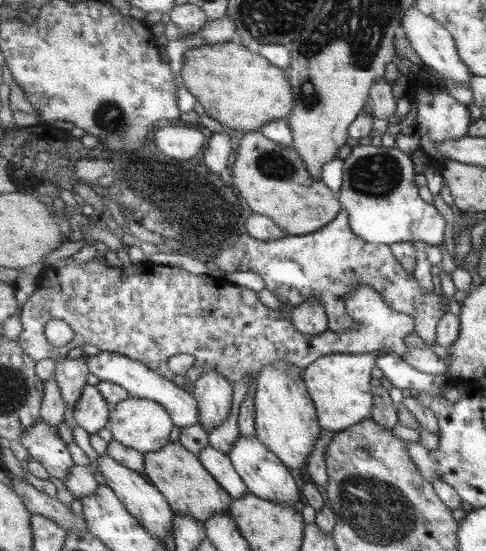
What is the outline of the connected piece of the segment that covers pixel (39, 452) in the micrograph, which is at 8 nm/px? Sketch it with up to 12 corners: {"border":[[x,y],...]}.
{"border":[[45,421],[19,442],[51,476],[65,481],[76,464],[60,430]]}

